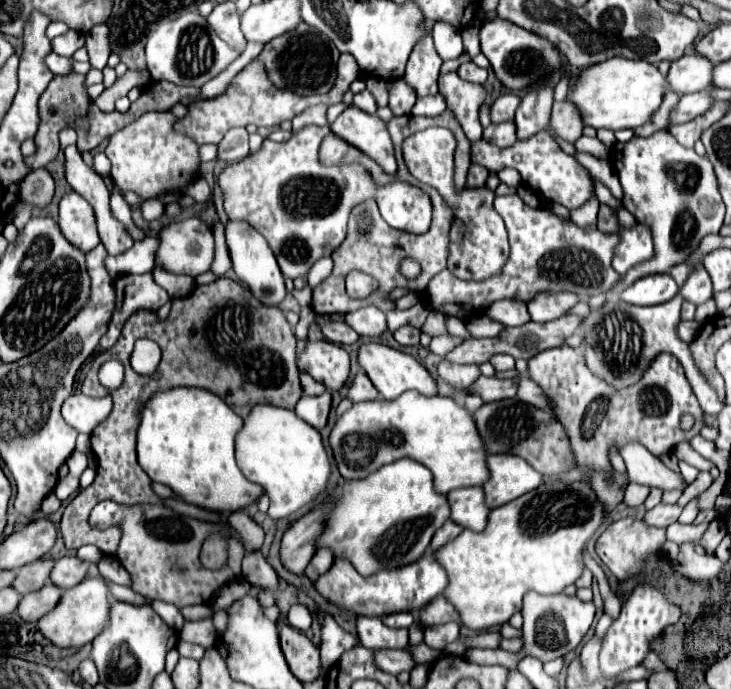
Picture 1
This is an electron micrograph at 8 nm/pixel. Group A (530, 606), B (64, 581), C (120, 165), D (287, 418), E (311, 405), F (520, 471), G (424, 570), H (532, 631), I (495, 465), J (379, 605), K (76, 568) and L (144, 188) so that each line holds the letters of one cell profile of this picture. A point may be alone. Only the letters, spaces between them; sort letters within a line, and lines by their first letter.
A H
B K
C L
D
E
F I
G J

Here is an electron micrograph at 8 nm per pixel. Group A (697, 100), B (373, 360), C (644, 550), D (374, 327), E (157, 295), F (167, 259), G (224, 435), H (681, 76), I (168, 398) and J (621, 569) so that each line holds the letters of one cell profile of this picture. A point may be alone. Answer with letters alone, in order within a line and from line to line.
A
B
C J
D
E
F
G I
H

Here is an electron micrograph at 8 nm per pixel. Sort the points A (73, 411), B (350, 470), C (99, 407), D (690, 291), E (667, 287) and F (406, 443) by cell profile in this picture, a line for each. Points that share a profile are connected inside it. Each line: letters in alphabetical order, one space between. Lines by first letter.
A C
B F
D
E

